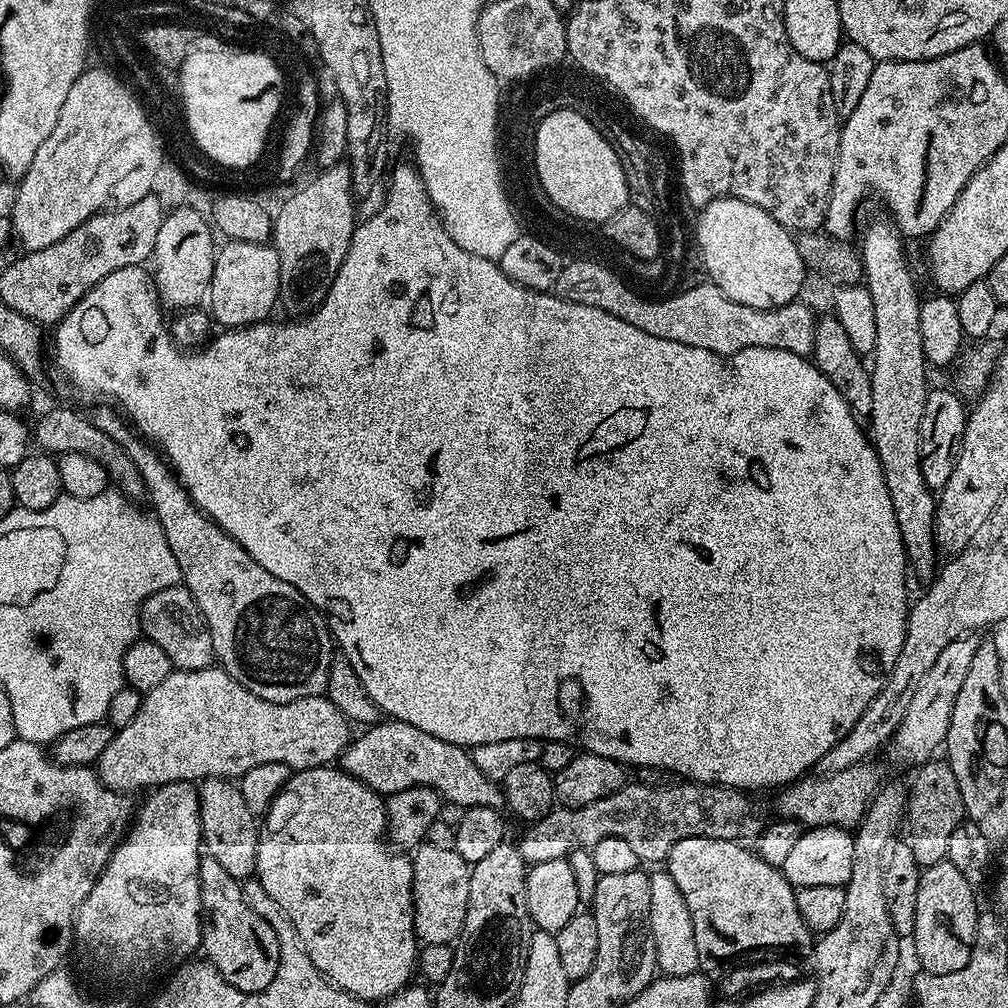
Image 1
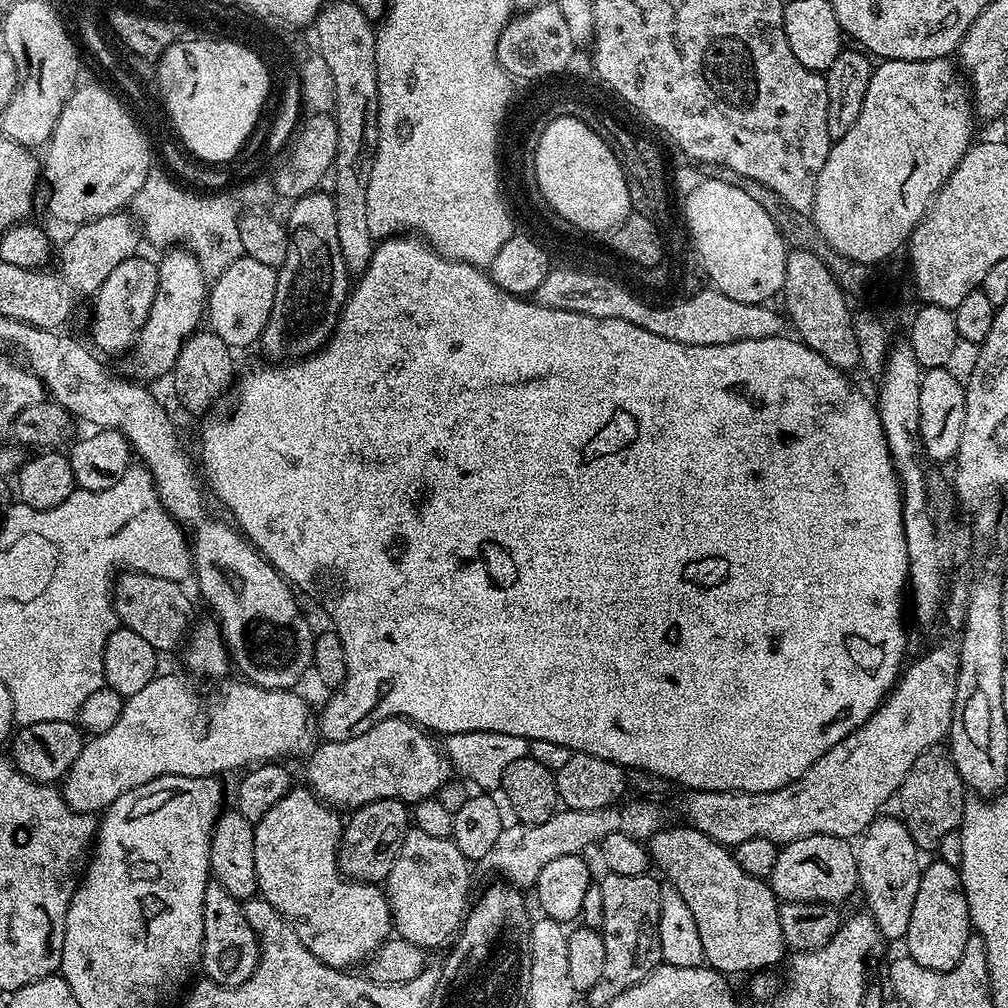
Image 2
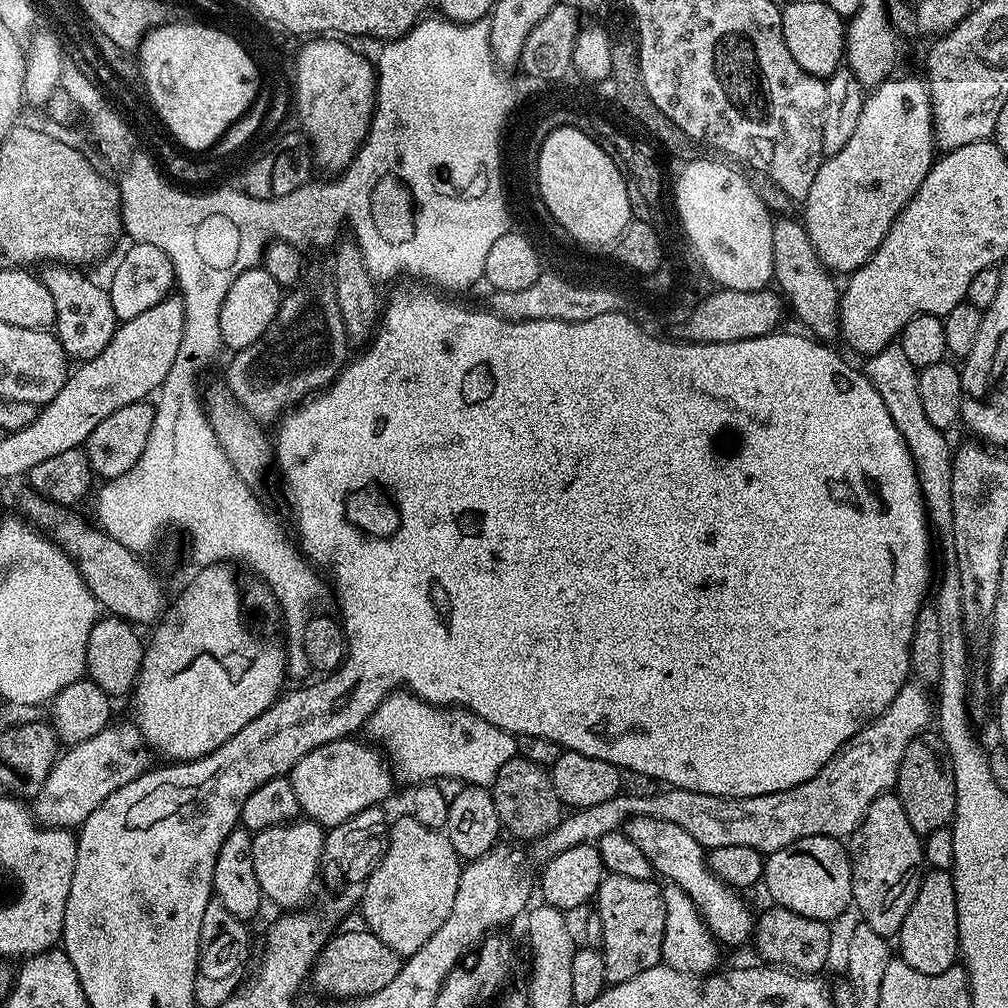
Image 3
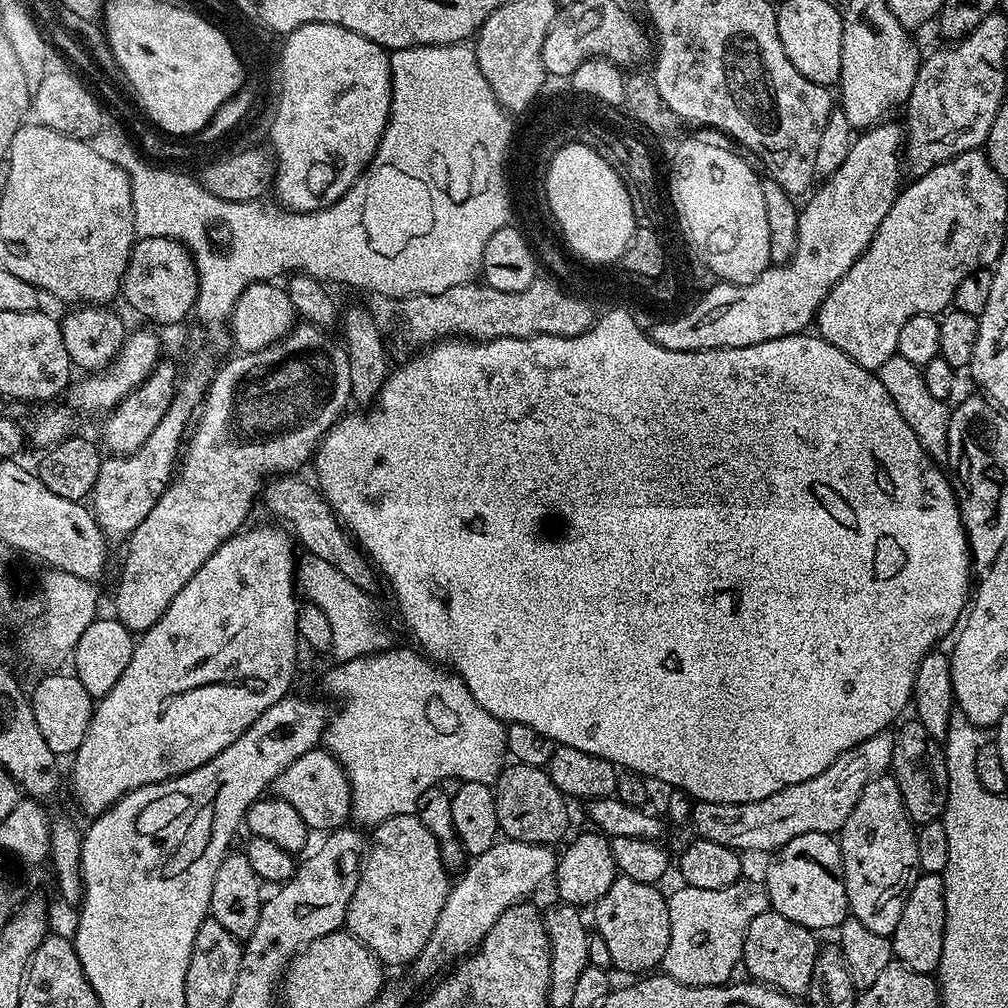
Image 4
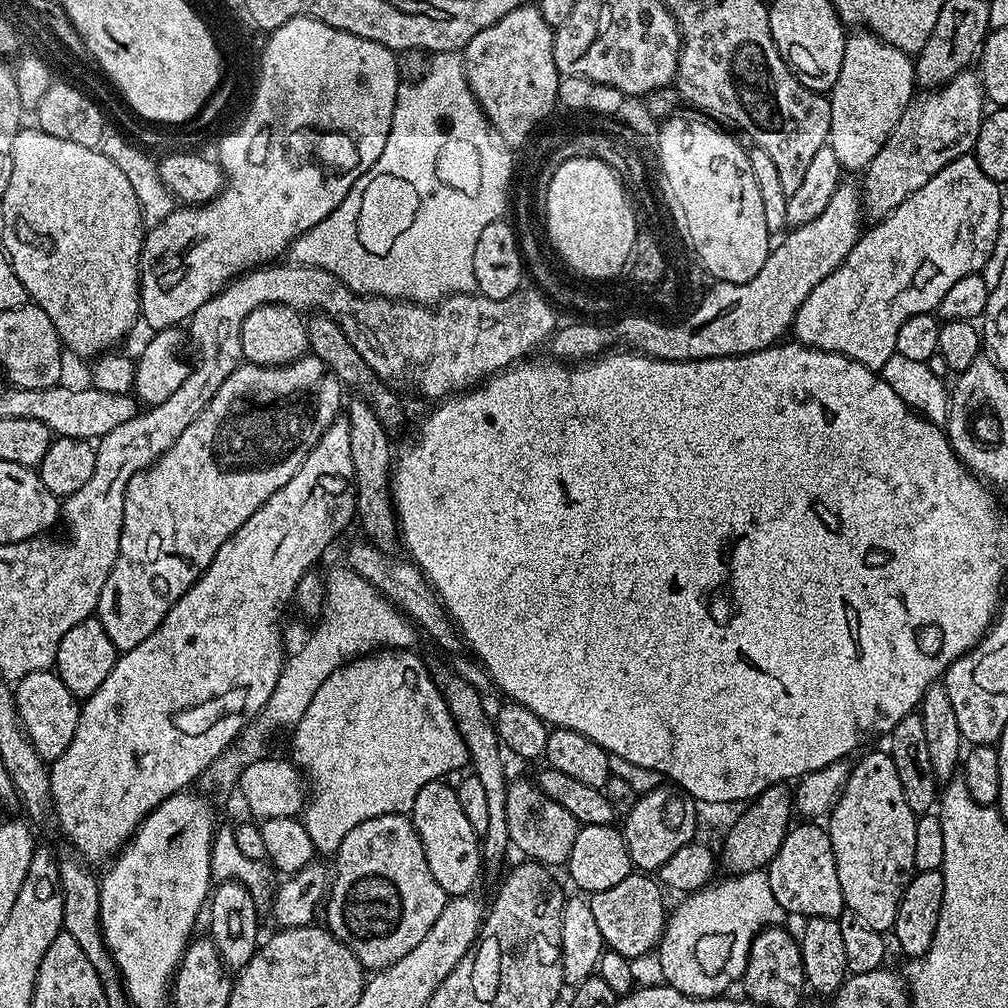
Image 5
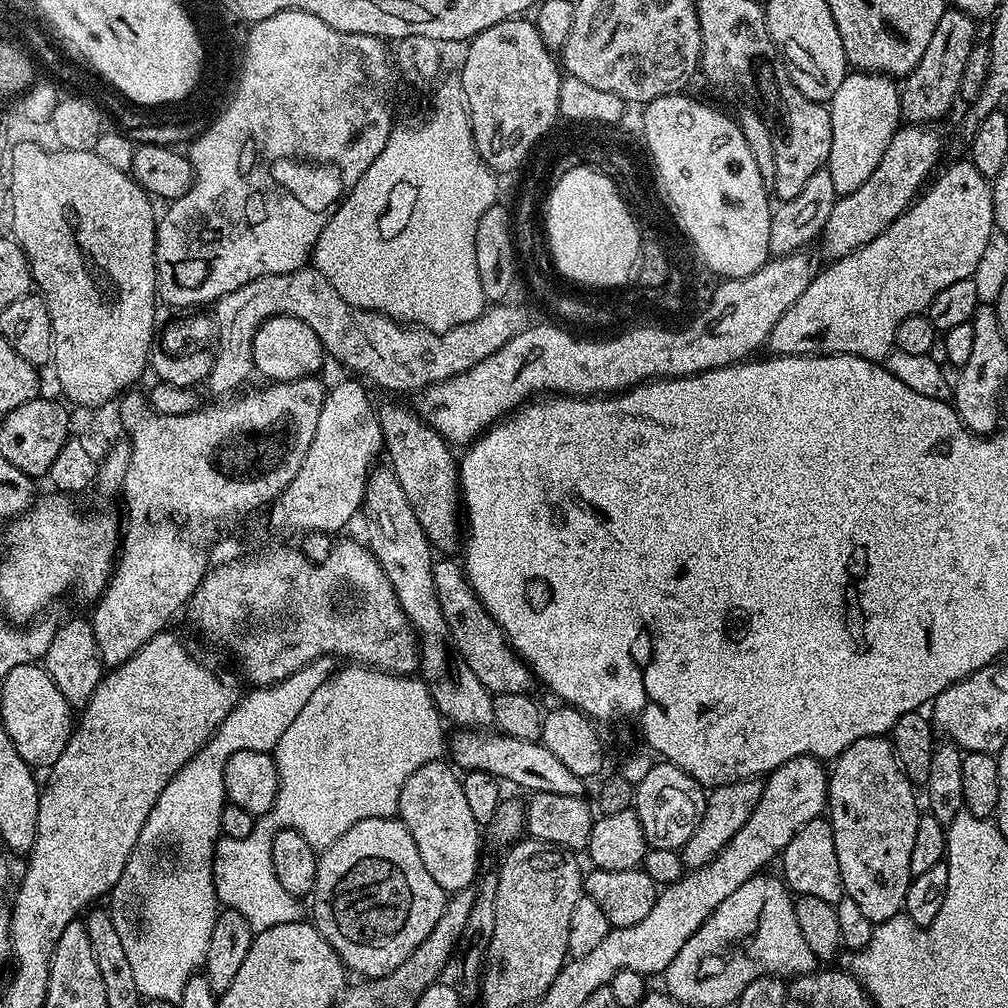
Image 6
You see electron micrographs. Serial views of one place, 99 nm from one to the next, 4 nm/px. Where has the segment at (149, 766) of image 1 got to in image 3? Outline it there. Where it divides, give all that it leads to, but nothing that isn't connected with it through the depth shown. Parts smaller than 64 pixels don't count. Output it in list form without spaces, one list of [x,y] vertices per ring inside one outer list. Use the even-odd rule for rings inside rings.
[[[131,723],[121,728],[109,726],[94,734],[94,738],[86,738],[86,742],[71,745],[57,755],[55,766],[46,774],[46,782],[42,782],[42,790],[31,801],[36,823],[46,828],[79,829],[114,790],[139,778],[149,767],[148,756],[150,752],[140,731]]]

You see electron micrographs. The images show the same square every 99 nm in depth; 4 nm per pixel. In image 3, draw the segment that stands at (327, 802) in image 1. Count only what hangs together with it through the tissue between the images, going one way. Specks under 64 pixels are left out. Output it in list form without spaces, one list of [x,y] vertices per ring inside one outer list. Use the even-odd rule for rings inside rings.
[[[296,818],[273,828],[263,828],[252,838],[254,850],[254,874],[258,874],[258,886],[280,910],[296,910],[308,900],[312,883],[318,880],[320,859],[324,849],[326,832],[319,824],[307,818]]]

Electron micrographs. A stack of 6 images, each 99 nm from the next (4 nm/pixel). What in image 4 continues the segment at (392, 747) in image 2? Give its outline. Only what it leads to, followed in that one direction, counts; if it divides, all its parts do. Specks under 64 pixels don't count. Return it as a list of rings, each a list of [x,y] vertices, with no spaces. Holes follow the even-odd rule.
[[[320,746],[311,748],[302,754],[302,758],[294,758],[270,788],[275,796],[290,802],[290,806],[302,814],[302,822],[306,822],[309,830],[316,831],[317,828],[320,834],[341,827],[352,815],[352,787],[348,784],[344,767],[332,757],[331,752]]]

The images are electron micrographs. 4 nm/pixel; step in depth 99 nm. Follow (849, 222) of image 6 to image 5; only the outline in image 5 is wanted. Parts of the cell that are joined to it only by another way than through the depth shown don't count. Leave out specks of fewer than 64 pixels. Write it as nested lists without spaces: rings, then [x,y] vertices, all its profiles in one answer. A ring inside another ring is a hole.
[[[975,71],[958,73],[940,88],[924,90],[906,106],[894,134],[869,162],[862,179],[862,212],[869,221],[885,220],[914,190],[922,190],[938,170],[976,147],[978,130],[986,115],[986,97]]]

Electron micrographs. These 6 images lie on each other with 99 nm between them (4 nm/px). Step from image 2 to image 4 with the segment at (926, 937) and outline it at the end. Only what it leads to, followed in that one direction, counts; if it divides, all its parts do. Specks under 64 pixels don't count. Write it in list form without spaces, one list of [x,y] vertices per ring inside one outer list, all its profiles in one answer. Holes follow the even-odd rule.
[[[926,872],[917,875],[908,891],[906,906],[902,906],[902,918],[890,937],[892,954],[900,963],[915,972],[935,973],[942,958],[944,931],[946,930],[946,890],[943,875]]]

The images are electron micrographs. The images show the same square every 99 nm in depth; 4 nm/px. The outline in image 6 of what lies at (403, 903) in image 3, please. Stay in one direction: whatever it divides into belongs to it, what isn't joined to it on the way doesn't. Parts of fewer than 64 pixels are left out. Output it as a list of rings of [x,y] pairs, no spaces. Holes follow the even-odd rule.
[[[383,816],[382,818],[366,818],[362,822],[354,822],[354,826],[350,826],[350,830],[346,830],[346,834],[342,834],[329,848],[325,848],[319,853],[316,862],[316,886],[310,893],[311,900],[311,923],[316,925],[322,938],[326,938],[326,942],[330,942],[330,946],[344,963],[345,969],[349,973],[357,972],[360,975],[357,977],[360,978],[379,978],[389,976],[394,970],[398,970],[398,966],[402,966],[402,962],[409,960],[414,954],[414,950],[418,950],[418,946],[422,946],[422,942],[426,942],[426,938],[434,930],[438,918],[444,913],[446,893],[442,890],[442,886],[438,886],[438,882],[434,882],[434,878],[430,878],[426,866],[422,866],[418,846],[414,846],[414,838],[410,838],[410,830],[406,830],[406,826],[398,818]]]

